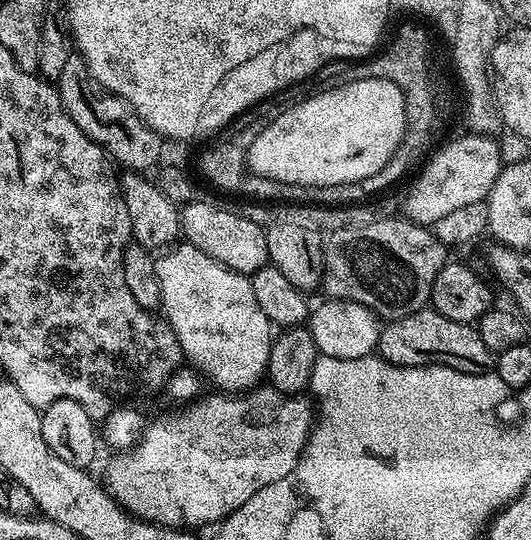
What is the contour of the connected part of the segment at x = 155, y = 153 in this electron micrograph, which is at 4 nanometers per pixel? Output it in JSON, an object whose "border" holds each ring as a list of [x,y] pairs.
{"border":[[[72,55],[65,62],[57,88],[69,119],[73,119],[73,123],[77,123],[77,127],[81,127],[81,131],[85,131],[93,143],[100,145],[117,165],[125,165],[123,167],[126,170],[143,175],[148,172],[146,169],[153,168],[162,159],[165,138],[156,129],[146,125],[129,102],[114,95],[101,95],[82,57]]]}

